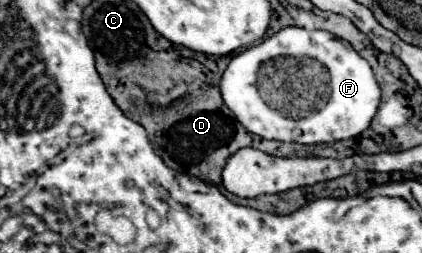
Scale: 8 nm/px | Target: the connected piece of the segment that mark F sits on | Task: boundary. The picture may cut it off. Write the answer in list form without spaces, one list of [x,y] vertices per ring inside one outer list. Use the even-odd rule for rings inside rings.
[[[284,27],[262,43],[234,55],[222,75],[220,89],[224,103],[250,133],[264,139],[294,141],[304,145],[332,143],[360,135],[370,125],[380,103],[380,85],[370,63],[360,57],[348,41],[334,37],[328,31],[308,31],[302,27]],[[274,57],[308,57],[318,63],[300,63],[300,59],[288,63]],[[266,61],[270,65],[278,61],[274,75],[264,77],[262,63]],[[320,94],[324,94],[321,97],[324,107],[320,107]],[[272,107],[278,111],[272,111]]]

